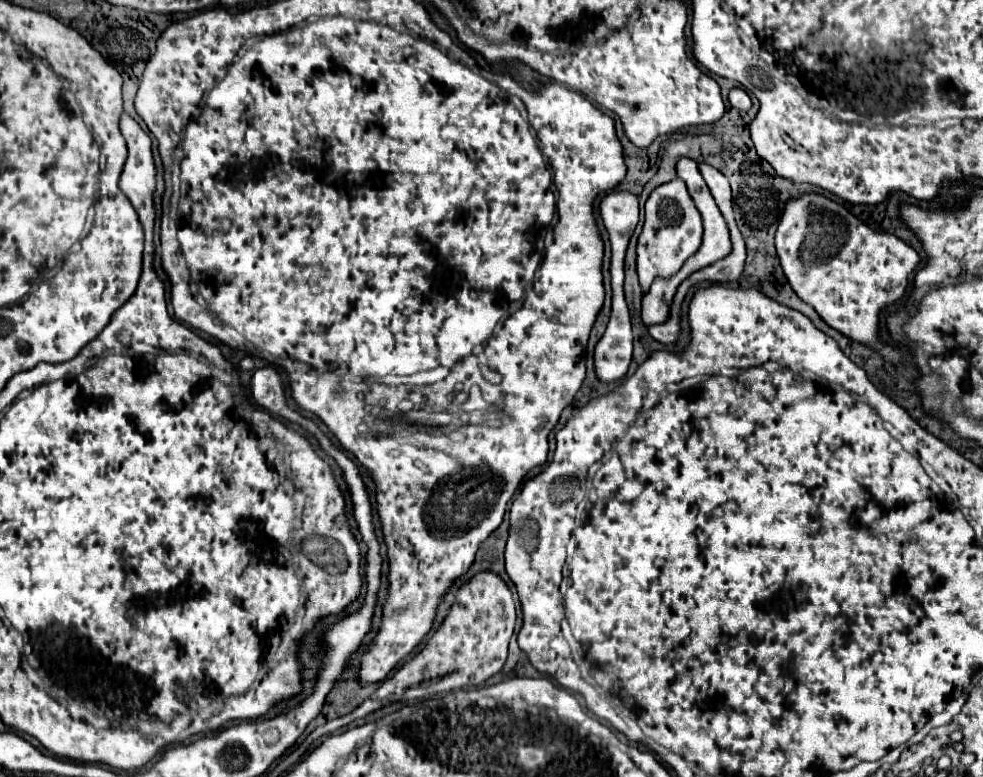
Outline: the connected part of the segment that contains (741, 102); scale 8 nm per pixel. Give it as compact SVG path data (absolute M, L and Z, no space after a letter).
M740 87L730 89L728 99L730 99L730 105L732 105L732 107L736 107L736 109L740 109L740 111L748 111L748 109L750 109L750 105L752 105L752 101L750 101L748 93L746 93L744 89L740 89Z

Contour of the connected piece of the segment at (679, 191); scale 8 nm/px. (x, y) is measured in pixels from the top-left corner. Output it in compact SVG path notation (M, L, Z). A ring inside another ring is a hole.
M672 179L652 191L644 205L644 225L636 243L636 273L642 293L646 293L656 277L670 277L678 273L684 261L702 245L702 215L682 179Z

